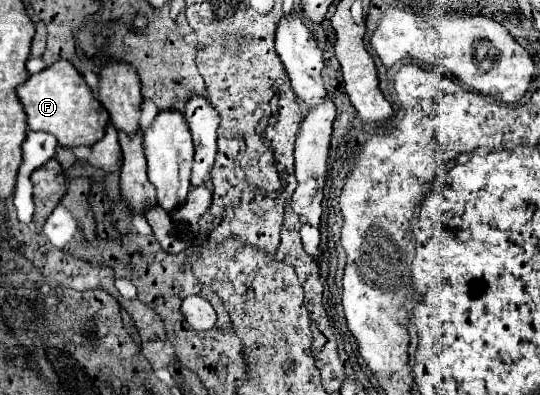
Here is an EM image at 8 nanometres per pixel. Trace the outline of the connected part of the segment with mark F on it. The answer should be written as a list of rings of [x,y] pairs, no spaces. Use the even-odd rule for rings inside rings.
[[[59,60],[53,66],[31,74],[17,88],[17,98],[23,104],[29,128],[35,132],[43,130],[53,134],[63,148],[93,146],[97,140],[103,138],[105,124],[109,122],[109,114],[93,98],[83,76],[67,60]]]

